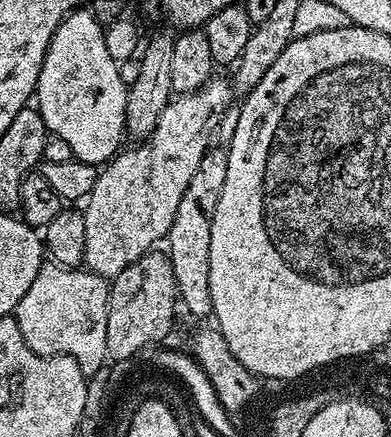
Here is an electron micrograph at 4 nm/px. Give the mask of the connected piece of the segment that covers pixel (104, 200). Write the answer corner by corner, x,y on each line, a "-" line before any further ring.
213,77
207,79
197,91
189,95
176,95
169,99
166,109
158,117
158,125
148,134
147,139
132,145
132,148
121,150
97,174
94,189
89,193
82,210
86,221
86,245
84,246
83,266
102,275
111,281
116,278
126,265
138,261
147,251
153,250
156,243
167,236
170,225
174,221
174,213
178,213
178,205
182,201
182,193
190,185
190,177
198,169
198,161
208,152
214,139
214,132
220,126
220,120
229,111
234,92
227,78

